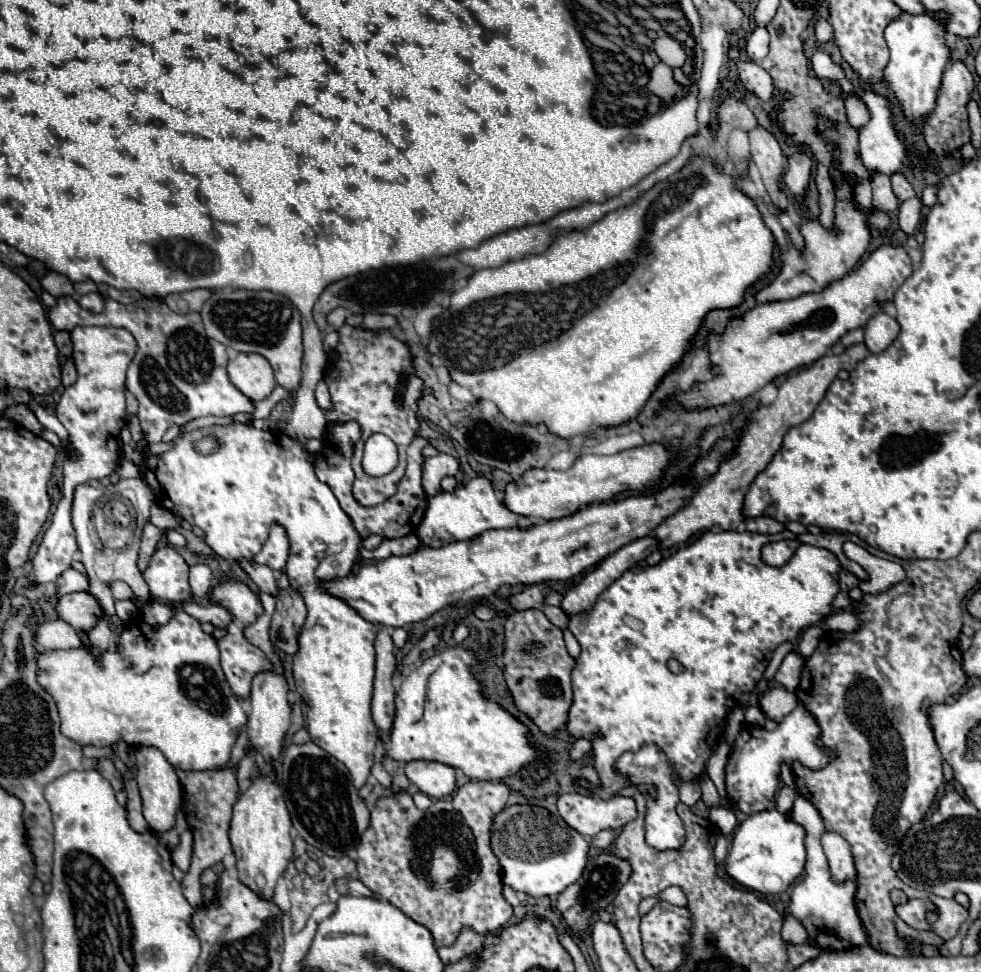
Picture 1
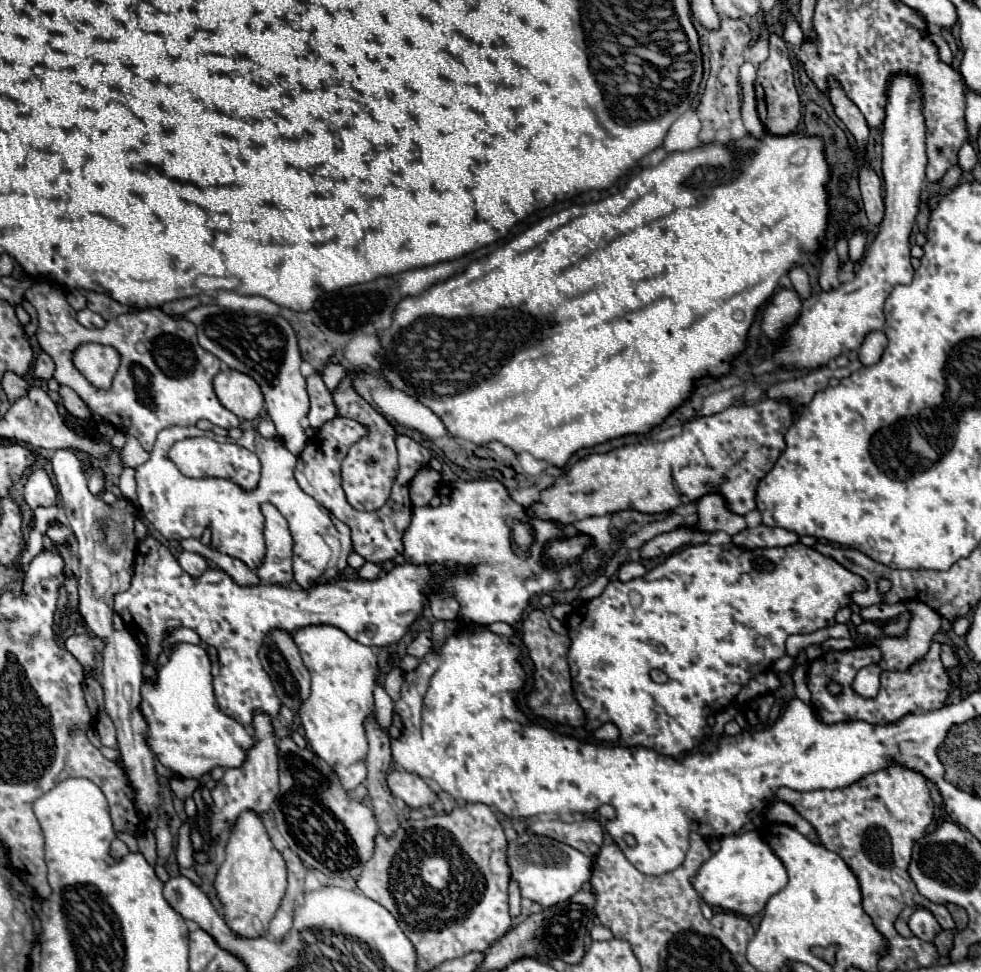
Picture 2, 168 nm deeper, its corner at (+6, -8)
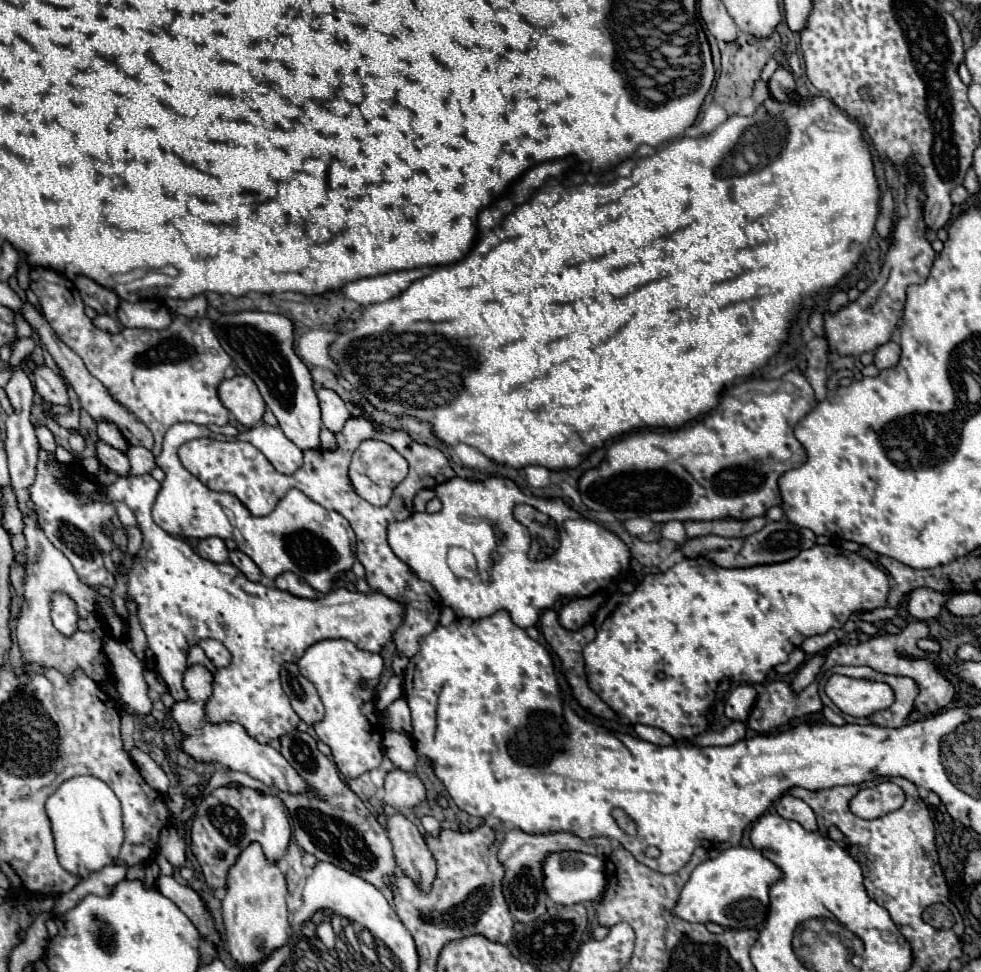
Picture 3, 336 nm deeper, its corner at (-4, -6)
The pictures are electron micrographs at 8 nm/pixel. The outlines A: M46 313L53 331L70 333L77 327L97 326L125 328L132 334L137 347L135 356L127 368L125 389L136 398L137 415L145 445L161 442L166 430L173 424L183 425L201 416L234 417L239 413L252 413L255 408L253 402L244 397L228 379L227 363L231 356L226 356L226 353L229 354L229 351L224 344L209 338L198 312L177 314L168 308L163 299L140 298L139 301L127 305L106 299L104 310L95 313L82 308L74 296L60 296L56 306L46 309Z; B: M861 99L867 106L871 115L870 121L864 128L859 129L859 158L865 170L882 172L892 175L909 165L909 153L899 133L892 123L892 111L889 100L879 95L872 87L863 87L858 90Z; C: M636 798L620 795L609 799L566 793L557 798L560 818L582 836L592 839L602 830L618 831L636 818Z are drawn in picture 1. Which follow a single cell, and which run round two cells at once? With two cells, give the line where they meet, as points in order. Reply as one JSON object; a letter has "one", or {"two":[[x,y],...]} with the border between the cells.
{"A":"one","B":"one","C":"one"}

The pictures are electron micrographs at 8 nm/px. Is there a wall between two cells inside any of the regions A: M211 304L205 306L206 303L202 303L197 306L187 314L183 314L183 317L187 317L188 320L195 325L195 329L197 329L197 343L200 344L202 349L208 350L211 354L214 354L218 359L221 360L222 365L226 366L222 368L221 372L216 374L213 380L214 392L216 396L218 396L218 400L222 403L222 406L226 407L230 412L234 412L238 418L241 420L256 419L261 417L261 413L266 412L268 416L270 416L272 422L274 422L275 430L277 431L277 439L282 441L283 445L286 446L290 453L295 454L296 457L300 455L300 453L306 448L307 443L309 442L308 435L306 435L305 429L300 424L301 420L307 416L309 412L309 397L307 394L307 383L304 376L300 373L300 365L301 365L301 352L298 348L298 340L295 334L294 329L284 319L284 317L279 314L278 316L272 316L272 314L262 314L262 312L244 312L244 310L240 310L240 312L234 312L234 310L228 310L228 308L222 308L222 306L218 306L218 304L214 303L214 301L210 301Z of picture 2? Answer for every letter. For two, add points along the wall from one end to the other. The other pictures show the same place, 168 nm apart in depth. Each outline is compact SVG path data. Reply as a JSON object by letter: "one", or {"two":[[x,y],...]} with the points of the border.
{"A":{"two":[[226,367],[232,367],[247,373],[258,384],[264,400],[265,411]]}}

